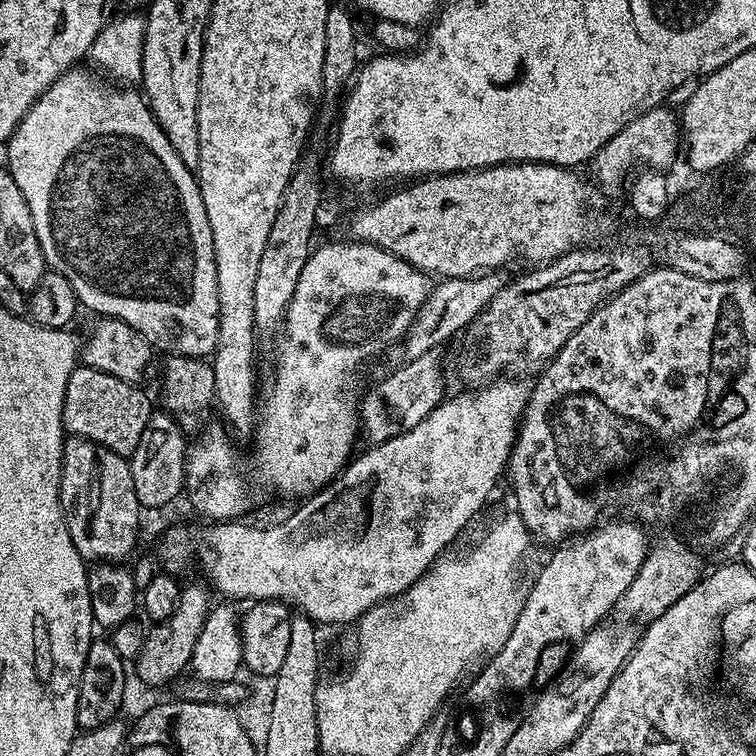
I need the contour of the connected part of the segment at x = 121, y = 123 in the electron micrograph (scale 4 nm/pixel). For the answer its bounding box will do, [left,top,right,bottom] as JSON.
[6,66,220,357]

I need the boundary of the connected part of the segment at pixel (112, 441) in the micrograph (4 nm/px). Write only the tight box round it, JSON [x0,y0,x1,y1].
[62,366,154,458]

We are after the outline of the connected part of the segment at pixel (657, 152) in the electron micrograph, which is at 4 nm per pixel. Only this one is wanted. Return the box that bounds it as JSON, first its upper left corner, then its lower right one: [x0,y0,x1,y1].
[590,106,681,192]

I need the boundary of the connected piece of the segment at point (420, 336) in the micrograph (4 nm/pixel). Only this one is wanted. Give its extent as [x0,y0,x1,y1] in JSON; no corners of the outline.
[402,270,506,361]

